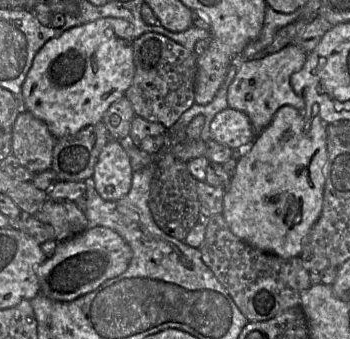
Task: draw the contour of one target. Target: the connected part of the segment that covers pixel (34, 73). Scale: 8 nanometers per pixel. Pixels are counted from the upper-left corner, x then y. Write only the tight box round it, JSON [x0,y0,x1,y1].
[21,18,135,140]

